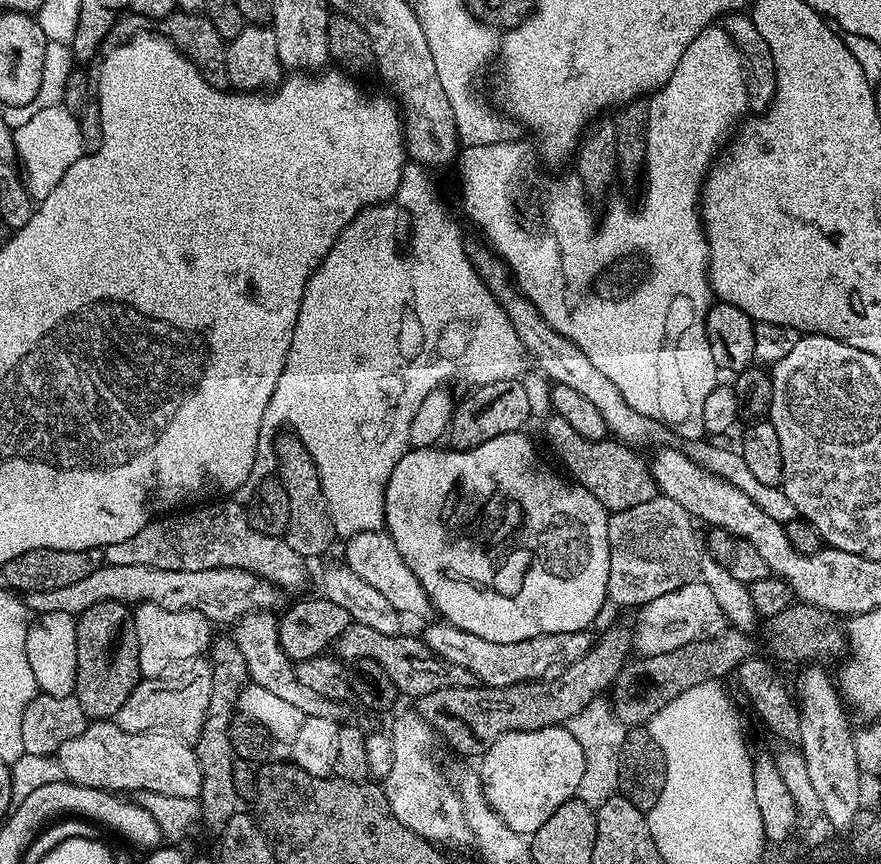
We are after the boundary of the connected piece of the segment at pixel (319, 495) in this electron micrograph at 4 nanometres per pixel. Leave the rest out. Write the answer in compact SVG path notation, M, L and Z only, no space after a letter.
M295 434L277 435L274 447L278 479L284 483L286 498L290 498L290 522L282 539L290 546L290 550L294 550L294 554L305 558L320 556L332 543L337 543L338 537L332 525L332 515L324 497L318 470L306 446L302 446L302 442Z

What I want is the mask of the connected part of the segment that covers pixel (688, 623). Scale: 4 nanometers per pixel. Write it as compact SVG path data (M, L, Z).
M699 578L684 584L678 590L672 590L670 594L662 594L662 598L654 598L650 602L639 605L636 614L636 625L632 624L630 629L632 647L640 656L670 654L670 650L678 650L678 646L690 646L690 642L709 640L715 636L721 636L726 630L722 606L718 606L714 594L710 594L710 586L706 586Z

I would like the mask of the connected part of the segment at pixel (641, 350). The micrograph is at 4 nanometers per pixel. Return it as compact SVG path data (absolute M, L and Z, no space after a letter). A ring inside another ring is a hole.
M722 26L704 28L702 34L698 34L698 38L694 38L694 42L690 42L690 46L686 46L682 58L678 58L678 66L674 66L674 74L670 74L670 78L657 92L651 93L647 106L646 152L642 169L644 205L641 208L628 208L626 201L612 200L604 208L604 217L596 224L591 210L588 209L587 202L589 203L589 201L586 199L584 189L580 186L580 181L569 178L569 180L562 181L561 184L554 185L544 200L544 224L546 227L552 228L552 232L548 228L542 229L541 232L531 232L530 229L523 228L516 221L516 191L519 190L520 183L523 182L524 175L527 174L528 167L532 164L532 156L528 153L527 146L522 144L523 142L515 140L502 141L492 145L465 147L458 156L460 188L464 191L464 208L468 211L469 218L484 227L484 232L488 235L489 240L487 243L492 251L506 261L524 299L529 300L537 308L552 331L567 338L571 344L576 344L578 350L582 350L582 354L586 354L586 358L590 358L590 362L598 370L602 370L602 374L606 374L606 378L610 378L610 382L614 382L614 386L618 386L622 398L626 398L626 402L634 410L638 410L638 414L649 416L671 431L673 429L684 439L684 442L696 442L705 435L705 423L702 419L703 403L706 402L706 397L711 390L716 388L720 382L718 380L720 371L714 362L714 354L710 354L710 342L704 329L704 317L707 316L710 307L708 239L704 237L698 201L709 168L712 167L721 149L725 147L726 141L733 135L734 129L745 119L746 113L749 111L748 82L744 75L744 63L736 55L736 47L730 42L730 36L726 34Z

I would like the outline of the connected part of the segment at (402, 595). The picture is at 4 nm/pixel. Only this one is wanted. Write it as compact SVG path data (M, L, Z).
M387 531L354 534L347 537L345 544L348 545L344 548L343 563L347 564L350 570L354 570L354 574L358 574L358 578L362 578L370 586L374 586L374 590L378 590L378 594L382 594L386 598L386 602L390 602L390 606L394 606L394 610L398 610L405 617L424 616L430 612L428 596L422 590L418 578L414 578L410 566L406 566L406 562L402 562L398 548L394 546Z

